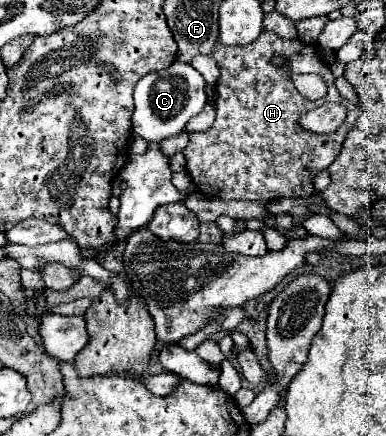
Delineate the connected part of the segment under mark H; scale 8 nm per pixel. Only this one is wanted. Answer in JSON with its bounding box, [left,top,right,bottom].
[182,31,362,205]

